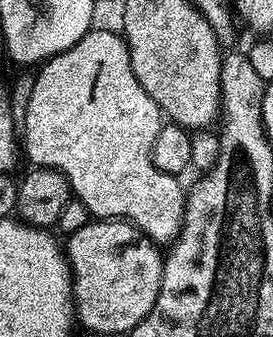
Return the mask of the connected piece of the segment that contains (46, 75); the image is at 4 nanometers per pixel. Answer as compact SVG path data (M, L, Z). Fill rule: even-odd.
M93 28L71 50L52 56L37 70L25 104L25 128L23 124L23 152L29 155L28 163L62 172L69 179L72 195L87 206L90 217L127 220L161 246L176 240L185 216L187 192L181 189L178 177L163 174L149 157L163 113L135 78L124 39L118 33Z

